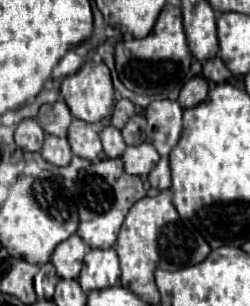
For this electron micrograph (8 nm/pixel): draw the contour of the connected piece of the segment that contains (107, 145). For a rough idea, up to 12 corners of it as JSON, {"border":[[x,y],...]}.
{"border":[[106,126],[100,140],[106,156],[118,158],[126,150],[120,130]]}

